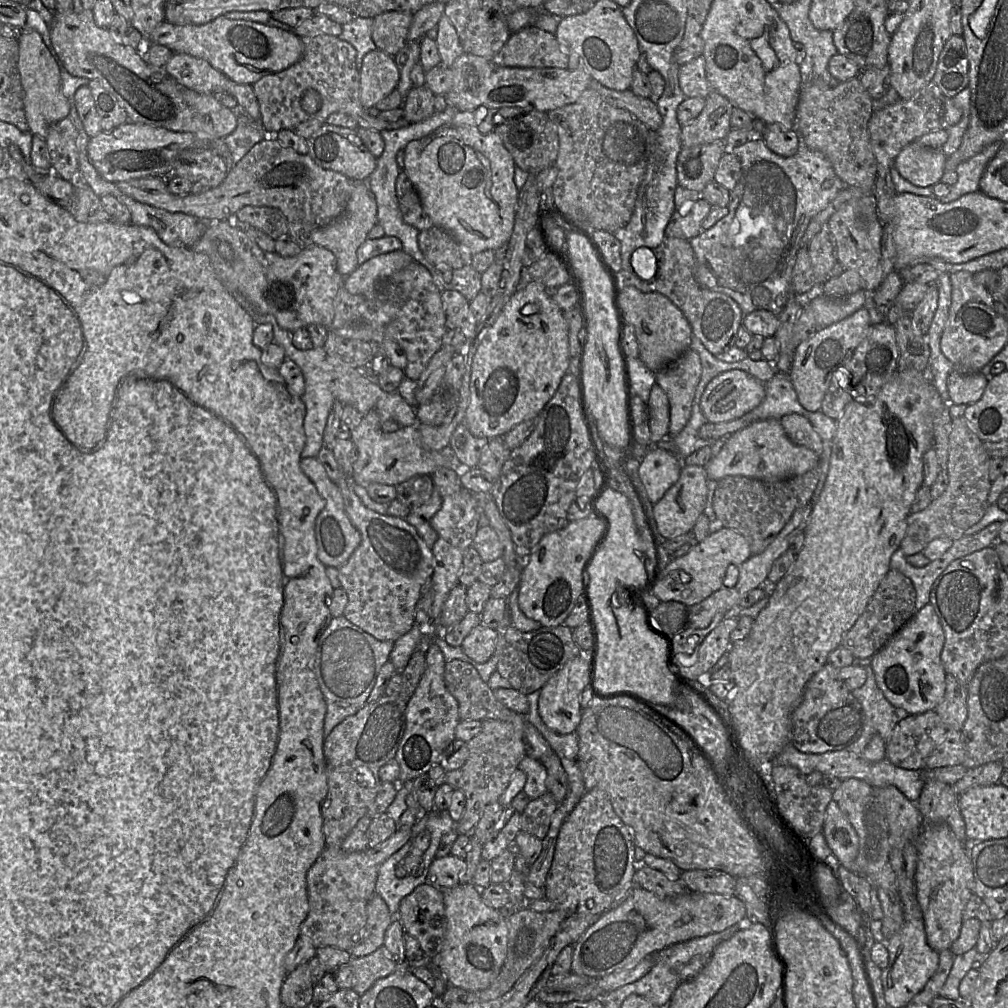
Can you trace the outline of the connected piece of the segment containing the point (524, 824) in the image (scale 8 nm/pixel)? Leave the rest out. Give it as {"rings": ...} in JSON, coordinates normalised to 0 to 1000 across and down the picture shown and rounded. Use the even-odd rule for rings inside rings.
{"rings":[[[545,785],[534,792],[527,793],[517,807],[517,823],[536,833],[540,832],[554,799]]]}

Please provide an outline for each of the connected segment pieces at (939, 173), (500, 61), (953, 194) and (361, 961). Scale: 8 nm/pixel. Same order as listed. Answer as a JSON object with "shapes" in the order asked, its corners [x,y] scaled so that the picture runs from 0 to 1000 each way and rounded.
{"shapes":[[[[904,142],[888,158],[892,173],[907,185],[926,186],[938,172],[939,156],[935,148]]],[[[525,26],[508,33],[488,61],[498,66],[562,68],[564,55],[552,34]]],[[[990,139],[977,146],[969,154],[952,162],[947,169],[950,173],[948,183],[943,185],[941,192],[934,195],[932,199],[942,201],[957,192],[971,189],[972,178],[980,162],[987,156],[997,141],[998,139]]],[[[381,938],[366,947],[349,949],[346,955],[351,966],[349,981],[359,988],[375,971],[392,964],[393,955],[390,947]]]]}

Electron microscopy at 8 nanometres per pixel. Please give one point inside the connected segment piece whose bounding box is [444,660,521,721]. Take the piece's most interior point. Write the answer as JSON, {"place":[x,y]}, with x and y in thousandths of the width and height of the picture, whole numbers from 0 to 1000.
{"place":[472,695]}

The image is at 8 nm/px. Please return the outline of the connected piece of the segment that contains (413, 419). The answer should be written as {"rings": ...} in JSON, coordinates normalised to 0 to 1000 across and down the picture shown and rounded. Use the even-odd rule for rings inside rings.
{"rings":[[[275,319],[269,320],[272,330],[271,340],[280,343],[284,355],[292,358],[299,366],[303,376],[303,390],[300,399],[303,401],[304,410],[302,415],[302,428],[304,439],[299,448],[299,455],[314,453],[317,445],[321,442],[320,433],[324,421],[325,412],[331,399],[336,398],[340,402],[350,403],[359,413],[367,406],[372,406],[378,420],[389,416],[397,424],[413,423],[415,420],[412,405],[407,403],[395,388],[382,389],[375,383],[372,377],[363,374],[359,367],[349,364],[336,355],[327,353],[320,345],[297,347],[290,339],[290,329],[279,325]]]}

